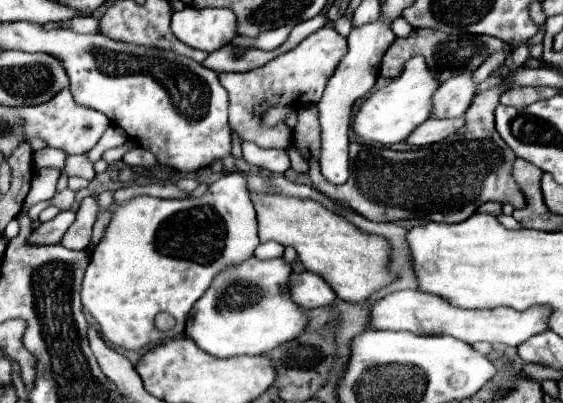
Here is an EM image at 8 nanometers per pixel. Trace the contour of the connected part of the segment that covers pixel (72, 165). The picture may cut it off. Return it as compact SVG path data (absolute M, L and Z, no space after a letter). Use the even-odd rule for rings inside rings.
M68 156L66 158L66 168L64 168L66 176L80 176L86 180L92 180L96 176L92 162L86 160L86 156Z

